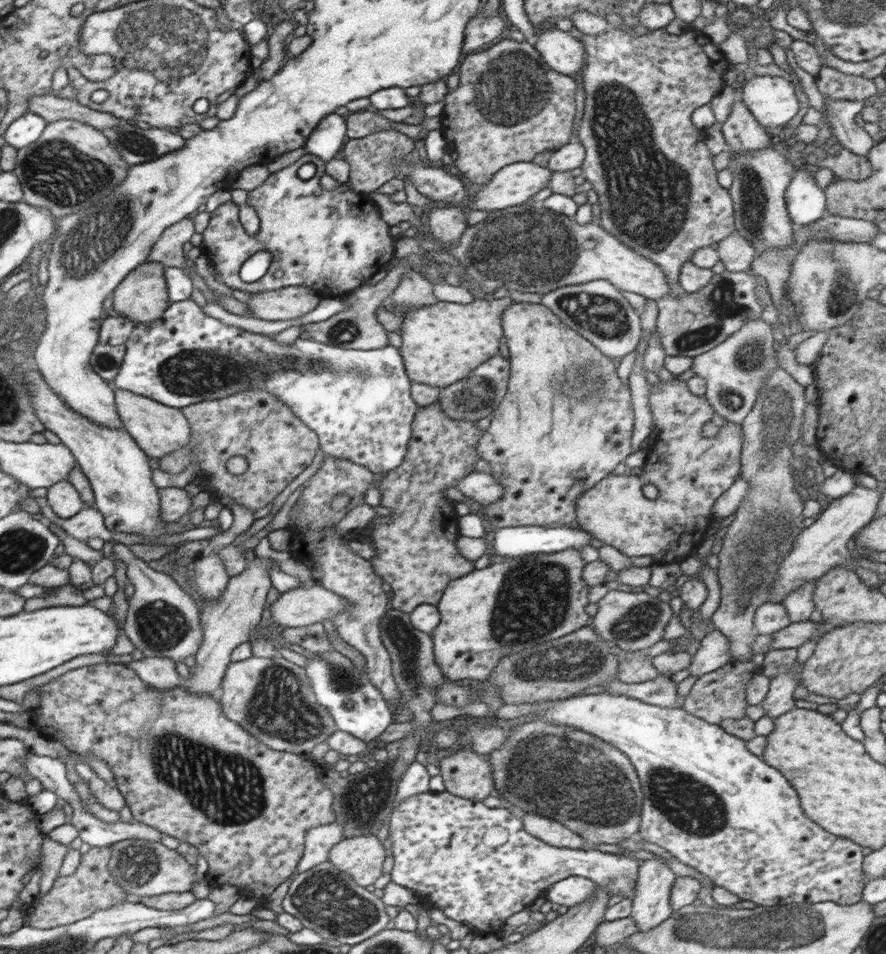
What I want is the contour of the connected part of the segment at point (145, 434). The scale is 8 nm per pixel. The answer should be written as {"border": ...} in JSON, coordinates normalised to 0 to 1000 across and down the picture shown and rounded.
{"border":[[[138,407],[131,408],[133,431],[141,444],[141,450],[150,456],[156,468],[159,468],[160,472],[164,472],[165,476],[169,477],[169,480],[182,482],[190,476],[211,470],[210,465],[214,461],[214,447],[212,447],[210,438],[205,436],[203,429],[151,413],[150,410]]]}

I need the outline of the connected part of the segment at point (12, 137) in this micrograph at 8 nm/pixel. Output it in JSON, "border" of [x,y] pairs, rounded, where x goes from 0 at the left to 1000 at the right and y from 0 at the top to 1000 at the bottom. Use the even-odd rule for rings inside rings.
{"border":[[[32,117],[11,130],[10,135],[3,142],[2,149],[11,151],[20,157],[28,156],[29,153],[46,145],[53,130],[51,124]]]}

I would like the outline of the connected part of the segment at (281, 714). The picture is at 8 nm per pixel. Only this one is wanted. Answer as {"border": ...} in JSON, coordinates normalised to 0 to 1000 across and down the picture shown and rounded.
{"border":[[[316,688],[262,693],[251,714],[249,740],[258,754],[307,786],[349,791],[358,780],[380,766],[366,740],[359,739],[343,700]]]}

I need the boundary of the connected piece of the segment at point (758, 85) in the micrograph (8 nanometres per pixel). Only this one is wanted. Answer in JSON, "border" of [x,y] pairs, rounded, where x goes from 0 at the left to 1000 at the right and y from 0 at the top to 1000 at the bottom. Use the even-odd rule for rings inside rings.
{"border":[[[853,79],[832,91],[836,107],[862,135],[885,135],[903,114],[898,92],[885,81]]]}

